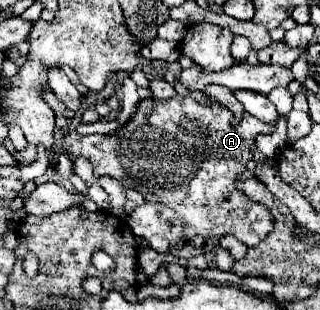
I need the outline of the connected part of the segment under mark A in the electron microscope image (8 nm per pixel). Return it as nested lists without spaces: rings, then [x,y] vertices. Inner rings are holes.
[[[190,91],[188,95],[176,95],[168,101],[162,99],[142,99],[134,117],[124,123],[112,135],[86,135],[80,137],[76,131],[68,131],[64,135],[64,151],[74,161],[78,157],[88,159],[94,165],[94,177],[114,177],[124,187],[138,191],[146,203],[162,203],[174,209],[178,215],[184,217],[184,235],[190,241],[196,235],[206,239],[234,235],[246,245],[258,245],[272,229],[274,219],[270,211],[246,195],[242,195],[234,187],[234,179],[238,173],[246,171],[246,163],[254,157],[254,137],[258,133],[272,133],[272,123],[262,123],[252,115],[244,115],[236,119],[232,111],[218,103],[210,103],[210,99],[202,91]]]

